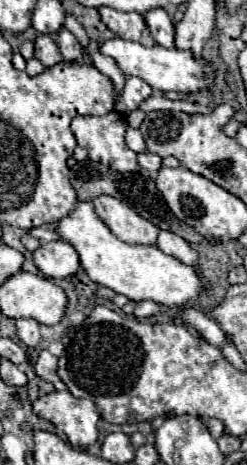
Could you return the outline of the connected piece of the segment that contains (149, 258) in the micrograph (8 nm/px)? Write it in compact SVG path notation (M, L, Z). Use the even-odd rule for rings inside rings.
M77 202L73 212L57 220L53 228L61 240L77 250L83 270L95 284L107 286L117 294L125 294L133 302L153 300L161 306L165 304L181 308L205 290L205 282L195 268L181 264L177 258L161 252L157 246L139 246L119 240L95 214L91 202Z

